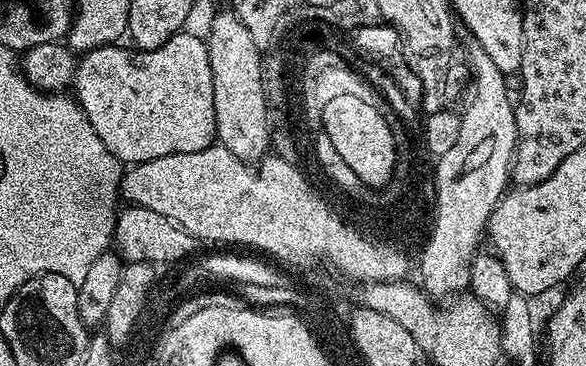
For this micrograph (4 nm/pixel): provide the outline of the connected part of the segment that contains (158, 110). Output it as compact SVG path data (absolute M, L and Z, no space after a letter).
M190 30L174 34L163 45L150 52L134 51L134 56L116 43L102 48L91 49L80 57L76 64L74 53L64 43L35 46L24 53L20 61L30 84L50 94L61 94L73 80L72 95L91 122L95 134L111 150L115 159L122 165L132 166L163 158L167 154L195 154L204 148L214 147L217 140L217 123L215 122L215 102L211 86L211 66L209 50L204 39L201 40Z

